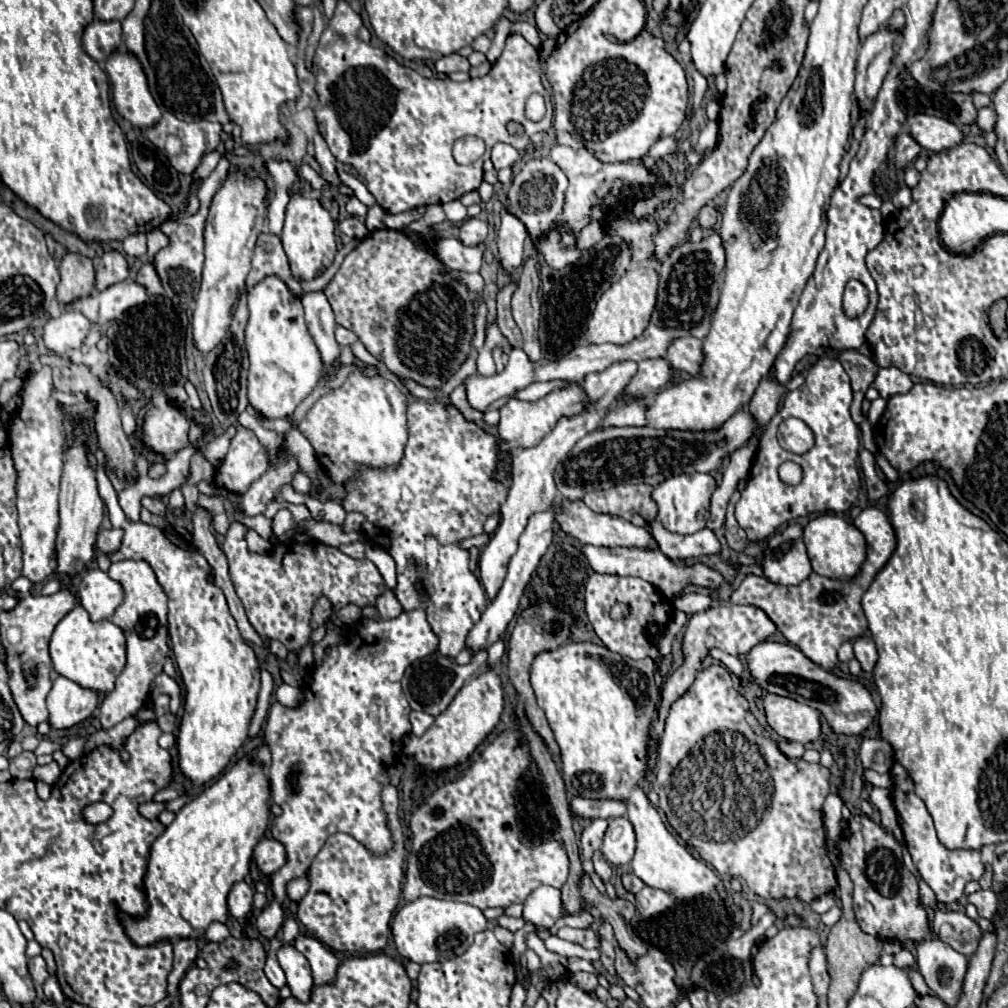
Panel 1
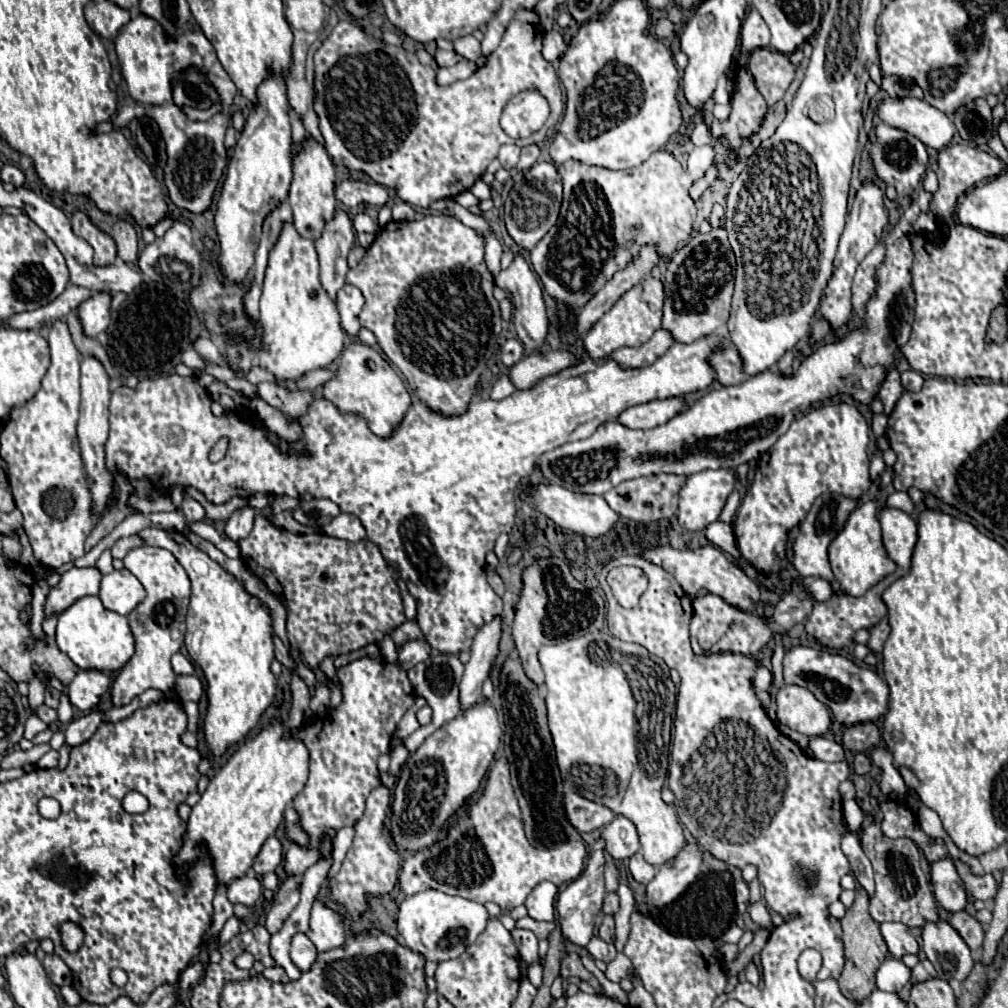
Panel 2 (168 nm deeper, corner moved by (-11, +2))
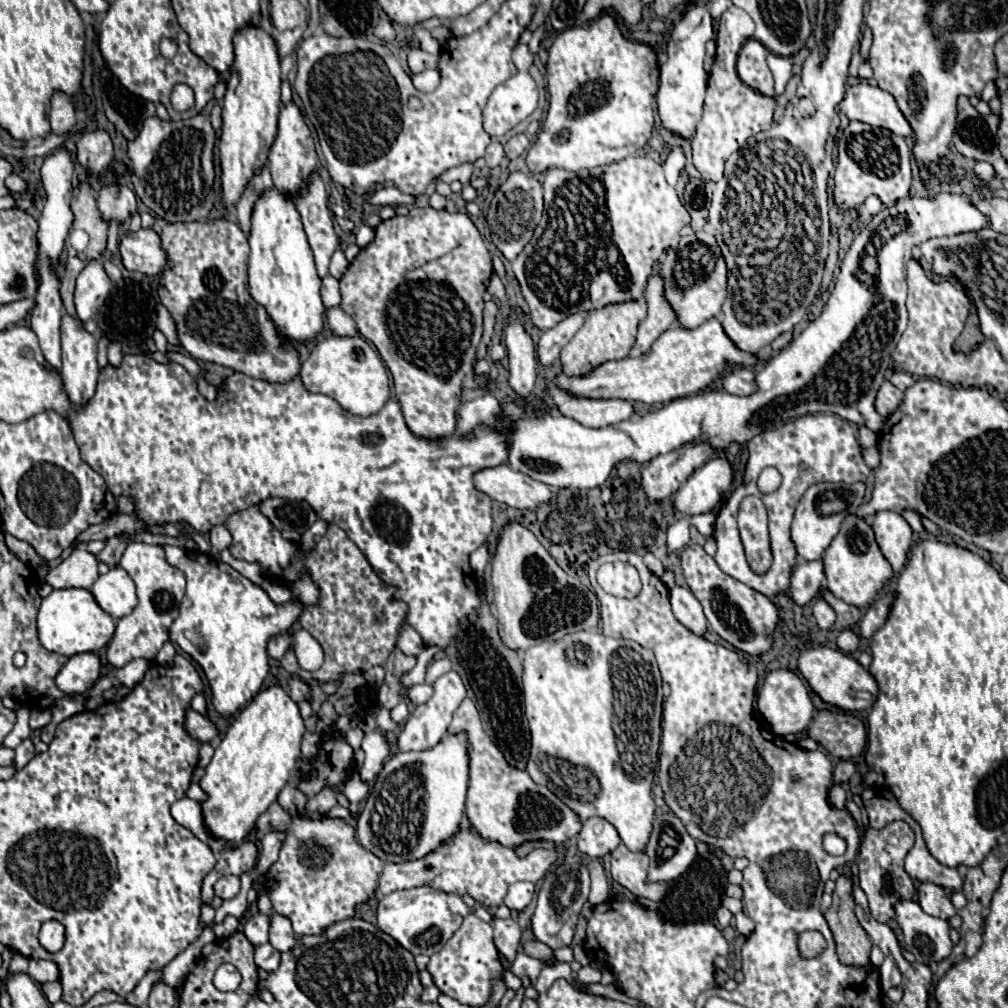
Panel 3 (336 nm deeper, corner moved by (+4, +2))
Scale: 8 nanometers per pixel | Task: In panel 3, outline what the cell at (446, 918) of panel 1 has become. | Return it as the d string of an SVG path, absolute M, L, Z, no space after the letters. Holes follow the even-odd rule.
M422 886L422 888L400 890L400 892L382 896L378 900L376 918L378 918L378 928L390 934L396 942L400 942L414 956L416 954L432 956L444 948L450 936L460 928L464 916L471 912L472 909L462 902L460 896Z

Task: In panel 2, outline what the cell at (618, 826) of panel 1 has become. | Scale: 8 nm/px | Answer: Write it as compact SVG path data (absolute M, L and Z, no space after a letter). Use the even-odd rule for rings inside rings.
M617 816L611 824L605 826L603 838L607 842L605 850L615 860L625 860L639 852L639 836L635 824L625 816Z

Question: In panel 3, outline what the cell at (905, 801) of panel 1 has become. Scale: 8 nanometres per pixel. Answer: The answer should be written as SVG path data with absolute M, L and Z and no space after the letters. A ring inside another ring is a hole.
M922 882L918 884L918 902L922 906L922 910L930 916L936 918L952 918L956 914L956 908L952 906L950 898L946 896L944 888L932 884L932 882Z

